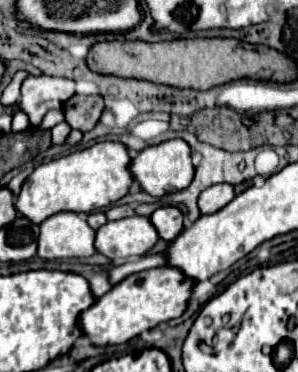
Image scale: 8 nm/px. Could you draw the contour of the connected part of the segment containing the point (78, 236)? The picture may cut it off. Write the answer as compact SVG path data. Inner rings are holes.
M58 212L40 224L38 256L44 260L56 258L86 258L96 252L94 230L88 226L87 214Z

